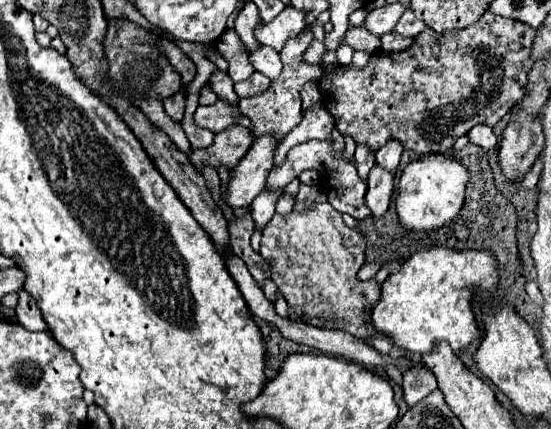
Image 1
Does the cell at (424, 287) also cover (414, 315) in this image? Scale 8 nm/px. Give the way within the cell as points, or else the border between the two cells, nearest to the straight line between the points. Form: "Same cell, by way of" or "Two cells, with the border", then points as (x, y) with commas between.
Same cell, by way of (420, 301)

